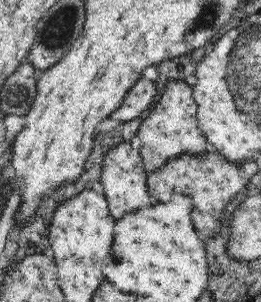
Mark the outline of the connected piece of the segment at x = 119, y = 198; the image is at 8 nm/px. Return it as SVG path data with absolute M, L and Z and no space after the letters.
M120 142L116 146L108 148L104 156L104 166L101 172L98 188L104 193L108 201L110 214L114 218L124 218L128 212L140 210L142 206L152 206L152 195L148 193L147 170L138 150L135 150L128 142Z

